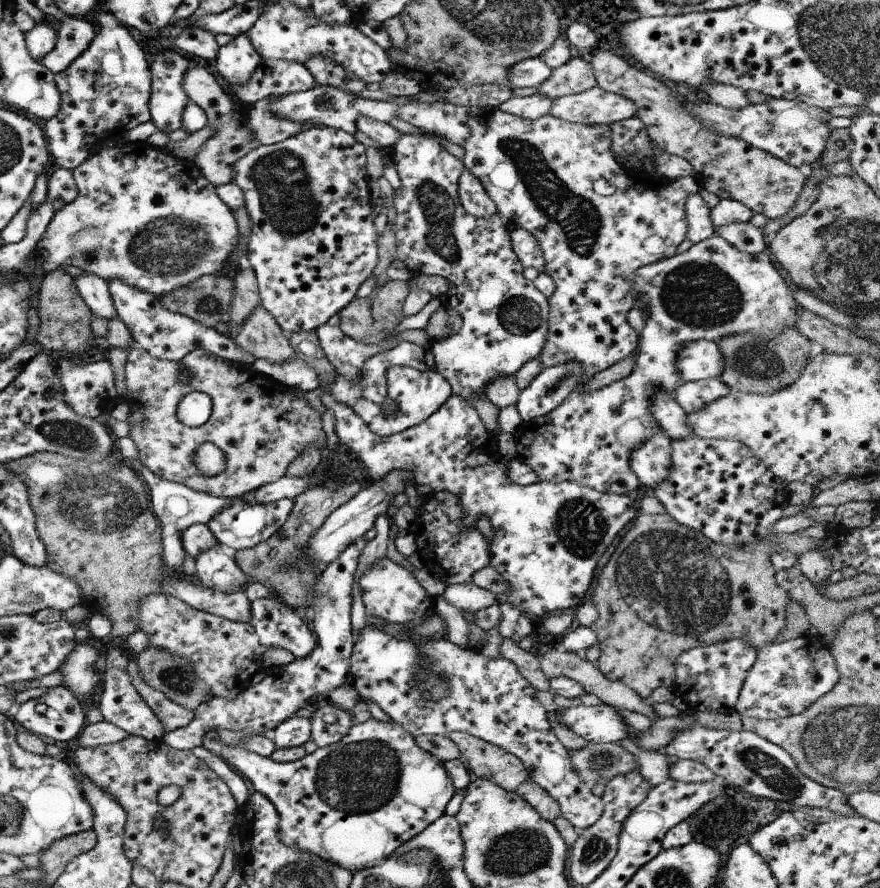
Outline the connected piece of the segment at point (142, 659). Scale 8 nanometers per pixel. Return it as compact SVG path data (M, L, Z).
M148 645L140 654L135 657L139 668L139 674L145 683L152 688L163 692L172 702L194 711L202 703L214 696L208 683L199 679L193 671L193 664L190 659L175 655L163 648Z

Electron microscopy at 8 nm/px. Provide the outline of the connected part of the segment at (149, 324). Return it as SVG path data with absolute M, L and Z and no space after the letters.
M120 279L108 282L117 313L127 326L130 338L134 340L135 346L148 352L154 358L178 362L193 350L202 348L212 356L219 357L224 361L234 363L253 363L255 361L251 354L244 352L234 342L232 336L218 332L218 328L207 327L204 323L200 324L188 315L172 312L159 301L159 297L156 295L142 292Z

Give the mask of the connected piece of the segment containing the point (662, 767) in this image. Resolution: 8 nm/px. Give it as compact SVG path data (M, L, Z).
M631 738L624 739L620 745L638 757L639 771L652 787L658 786L666 778L670 778L669 764L673 759L663 751L643 749L637 746L636 741Z

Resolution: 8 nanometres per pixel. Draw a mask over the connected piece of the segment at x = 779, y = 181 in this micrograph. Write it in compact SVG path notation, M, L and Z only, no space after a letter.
M594 50L589 62L593 68L593 76L596 77L597 86L606 92L627 96L636 103L638 108L637 117L644 123L646 132L653 144L671 155L681 156L686 159L695 170L700 186L716 194L720 199L729 198L744 203L754 213L760 213L770 219L779 219L794 208L799 197L804 180L807 179L808 170L797 169L786 164L783 160L764 152L762 149L751 147L743 140L727 137L712 132L709 128L701 125L681 104L682 100L668 87L664 86L663 80L650 77L648 74L631 66L622 57L612 54L610 51Z

